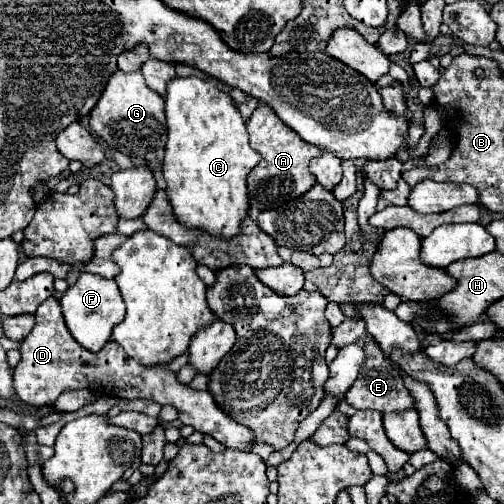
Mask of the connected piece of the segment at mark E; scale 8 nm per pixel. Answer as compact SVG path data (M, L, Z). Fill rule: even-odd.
M367 334L361 336L363 342L367 342L367 360L357 376L357 380L353 382L353 386L349 388L349 392L345 394L347 404L351 404L357 410L367 410L367 408L375 408L379 412L401 412L407 408L413 408L413 398L409 396L407 388L403 386L401 376L397 374L397 370L393 368L393 364L385 358L385 354L381 352L381 348L377 346L377 342Z

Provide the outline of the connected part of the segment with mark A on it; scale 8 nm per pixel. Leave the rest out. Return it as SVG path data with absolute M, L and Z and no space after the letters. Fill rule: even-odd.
M267 104L257 106L257 110L251 114L251 118L247 120L247 132L251 138L249 140L251 146L261 154L261 162L247 176L249 216L257 218L259 212L277 208L305 194L317 182L309 172L309 162L311 158L321 154L321 148L301 140L291 128L287 128L281 120L277 120L277 114Z

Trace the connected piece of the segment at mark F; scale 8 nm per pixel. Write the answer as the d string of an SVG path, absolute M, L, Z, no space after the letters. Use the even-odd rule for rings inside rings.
M89 272L81 274L77 278L77 284L71 284L63 292L61 310L73 338L91 352L97 352L103 348L103 344L111 338L113 326L125 316L125 304L115 280L105 280L103 276L89 274Z

